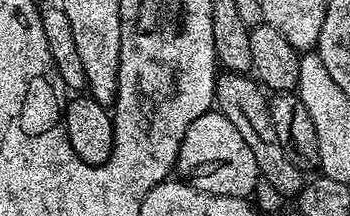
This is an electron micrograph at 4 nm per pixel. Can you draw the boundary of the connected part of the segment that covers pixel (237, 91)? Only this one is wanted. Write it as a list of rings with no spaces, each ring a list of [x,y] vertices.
[[[223,72],[216,81],[216,109],[226,116],[228,123],[232,123],[236,131],[240,131],[252,155],[256,155],[256,167],[261,180],[265,184],[267,181],[279,198],[297,198],[304,184],[304,173],[296,167],[296,163],[292,163],[292,159],[288,159],[288,155],[284,155],[284,147],[280,147],[276,127],[272,127],[270,102],[263,86],[253,76],[245,73]]]

